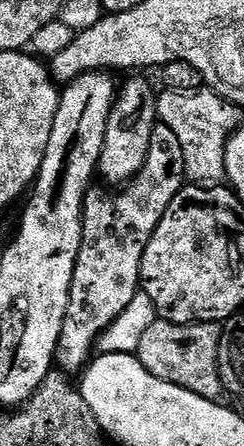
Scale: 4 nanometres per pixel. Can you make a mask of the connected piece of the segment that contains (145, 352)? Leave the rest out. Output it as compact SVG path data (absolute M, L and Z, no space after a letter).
M156 319L152 327L144 331L144 339L140 339L136 356L138 362L149 373L156 375L156 379L164 379L176 387L184 387L184 391L192 391L192 395L200 395L200 399L221 402L227 396L227 391L218 366L218 340L220 338L222 338L222 325L212 321L195 321L192 325L181 325Z

